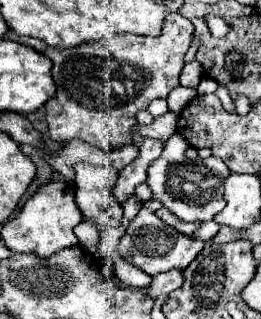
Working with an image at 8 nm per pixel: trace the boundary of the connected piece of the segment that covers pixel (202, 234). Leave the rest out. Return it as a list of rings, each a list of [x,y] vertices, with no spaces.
[[[213,220],[203,222],[201,226],[192,234],[192,237],[202,240],[203,242],[207,242],[218,233],[219,229],[220,226]]]

